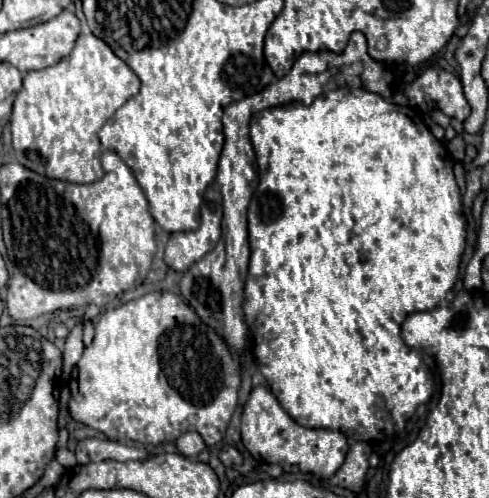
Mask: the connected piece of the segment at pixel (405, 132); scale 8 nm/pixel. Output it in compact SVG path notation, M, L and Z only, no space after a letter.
M338 88L320 94L310 106L294 102L254 114L250 122L250 140L256 152L260 182L248 206L250 270L242 308L262 376L268 380L270 390L280 400L280 406L306 428L338 430L354 440L380 440L390 434L402 432L416 408L430 400L434 381L431 373L426 372L420 352L406 346L397 329L400 329L400 323L409 314L436 308L436 304L448 294L448 290L456 282L460 258L466 244L466 218L462 216L460 190L454 180L454 162L448 150L428 130L418 132L416 124L404 114L402 106L386 102L380 94L368 92L364 88Z

